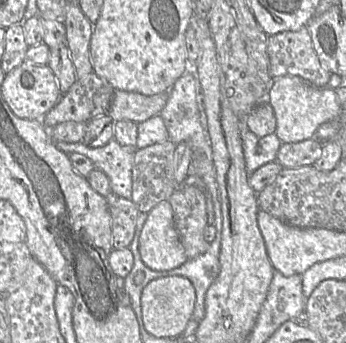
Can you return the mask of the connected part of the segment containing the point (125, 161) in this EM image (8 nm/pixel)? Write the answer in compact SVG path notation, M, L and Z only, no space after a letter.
M115 138L98 148L91 148L83 143L55 142L55 144L66 154L85 155L108 177L112 193L125 199L131 199L132 167L137 148L123 146Z

